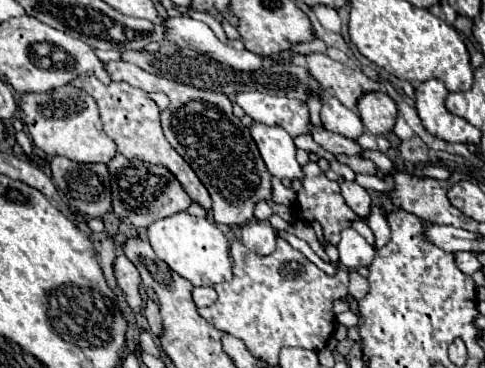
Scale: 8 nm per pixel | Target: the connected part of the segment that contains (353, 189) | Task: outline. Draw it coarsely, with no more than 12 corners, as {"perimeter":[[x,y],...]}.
{"perimeter":[[355,181],[341,183],[345,203],[365,219],[371,209],[369,193]]}

